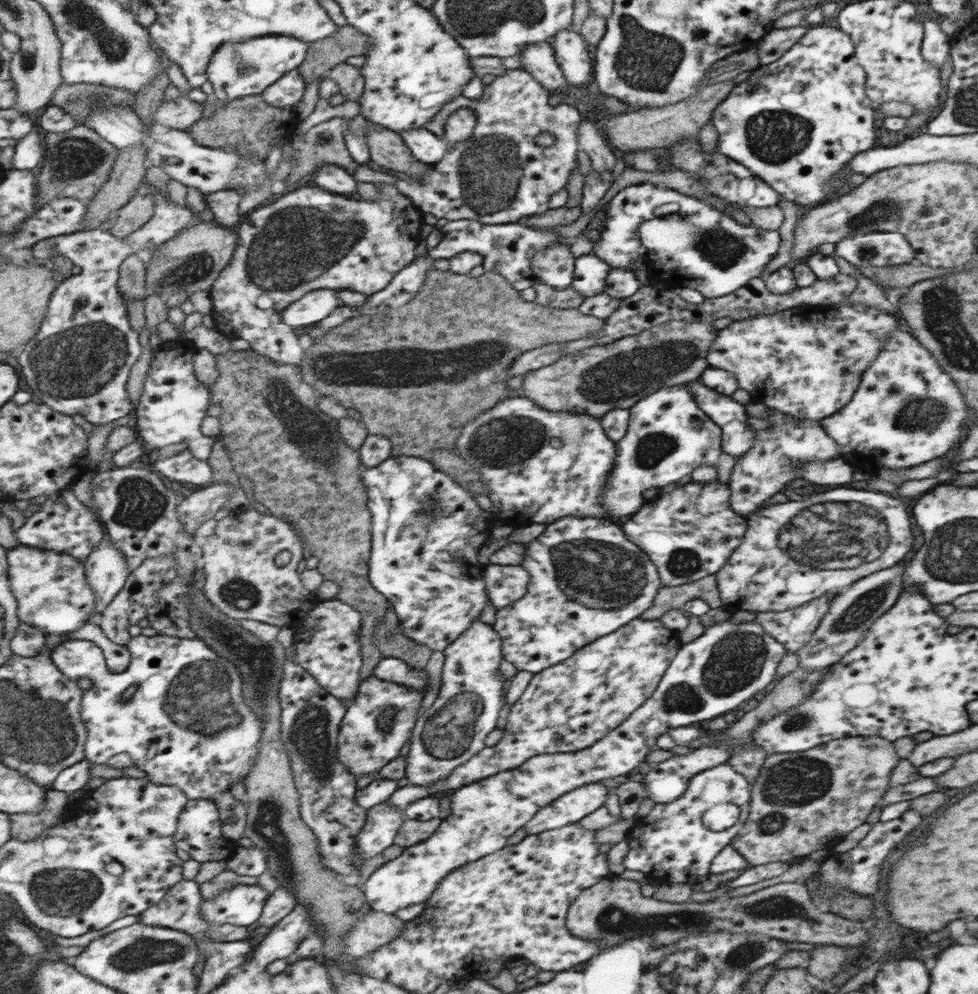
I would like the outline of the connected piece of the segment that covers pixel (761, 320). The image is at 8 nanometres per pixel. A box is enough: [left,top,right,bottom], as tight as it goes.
[708,303,905,421]

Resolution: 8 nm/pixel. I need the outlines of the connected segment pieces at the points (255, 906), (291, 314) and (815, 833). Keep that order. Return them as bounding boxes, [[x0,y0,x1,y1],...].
[[202,884,268,925],[284,289,342,328],[731,735,898,866]]

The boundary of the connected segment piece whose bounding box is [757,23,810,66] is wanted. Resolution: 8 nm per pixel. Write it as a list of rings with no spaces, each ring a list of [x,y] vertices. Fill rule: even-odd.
[[[803,23],[795,27],[772,30],[768,38],[757,48],[760,66],[769,66],[779,60],[795,43],[798,43],[810,28]]]

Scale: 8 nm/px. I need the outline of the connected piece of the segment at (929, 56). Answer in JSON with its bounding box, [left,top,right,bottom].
[923,15,951,71]

